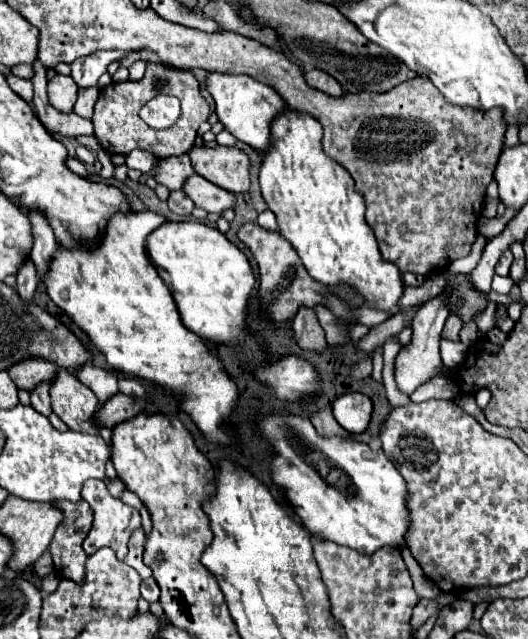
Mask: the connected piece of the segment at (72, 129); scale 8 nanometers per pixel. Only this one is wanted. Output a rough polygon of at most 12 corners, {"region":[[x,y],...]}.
{"region":[[33,64],[33,106],[49,134],[93,134],[91,120],[47,104],[47,70]]}

